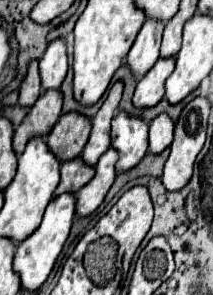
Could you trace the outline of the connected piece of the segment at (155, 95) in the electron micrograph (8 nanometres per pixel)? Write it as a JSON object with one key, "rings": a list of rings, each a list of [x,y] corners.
{"rings":[[[176,57],[158,59],[158,63],[154,63],[154,67],[138,81],[138,87],[132,99],[136,107],[152,107],[164,97],[164,83],[174,71],[174,59]]]}

